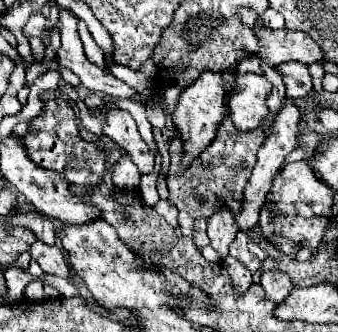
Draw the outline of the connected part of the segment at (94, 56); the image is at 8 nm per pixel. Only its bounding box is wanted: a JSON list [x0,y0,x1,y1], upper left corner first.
[78,18,107,70]

